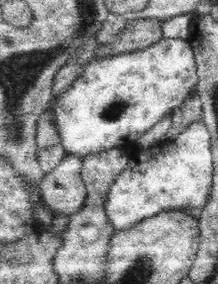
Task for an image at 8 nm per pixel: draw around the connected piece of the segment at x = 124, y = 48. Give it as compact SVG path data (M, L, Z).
M136 18L125 25L117 40L104 46L97 45L94 58L100 59L110 55L128 53L146 49L160 41L162 37L162 21Z

